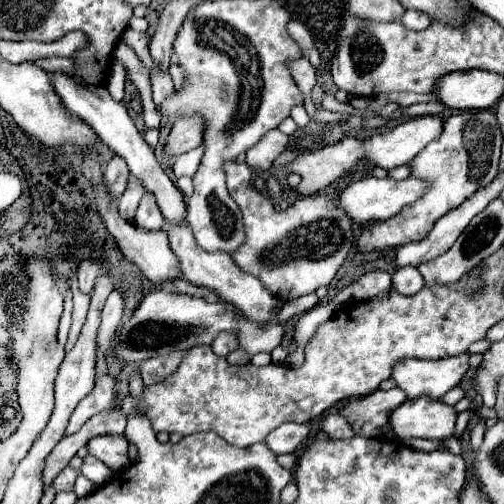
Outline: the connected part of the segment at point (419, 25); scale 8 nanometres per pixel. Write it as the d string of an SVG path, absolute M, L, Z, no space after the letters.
M409 9L403 17L401 17L401 21L403 21L403 25L407 27L407 29L425 29L429 23L431 23L431 17L427 17L427 13L423 13L423 11L415 11L415 9Z

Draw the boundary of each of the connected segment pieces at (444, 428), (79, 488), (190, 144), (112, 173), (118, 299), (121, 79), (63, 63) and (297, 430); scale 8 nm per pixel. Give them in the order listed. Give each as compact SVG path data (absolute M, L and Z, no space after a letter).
M419 397L405 401L395 413L391 413L391 427L395 435L405 441L413 437L421 439L449 439L455 435L457 411L453 405L443 403L441 399Z
M79 475L79 477L77 477L75 487L73 487L73 491L75 491L75 495L77 495L77 497L85 497L85 495L89 495L93 489L95 489L95 485L93 485L87 477L83 477L83 475Z
M187 115L183 119L177 119L169 137L167 145L163 147L165 155L181 155L187 153L203 143L205 133L205 119L201 115Z
M113 155L105 165L103 177L105 177L105 183L107 183L109 191L115 197L123 195L123 191L127 189L127 181L129 181L129 167L127 167L125 159L119 157L119 155Z
M115 289L115 291L109 295L109 299L107 299L105 307L103 307L101 327L99 327L99 331L97 331L97 347L99 347L101 351L109 351L109 341L111 341L111 337L113 337L113 333L115 333L119 321L121 321L121 315L123 315L123 297L121 297L121 293Z
M113 59L111 67L109 67L107 89L109 89L109 93L113 93L113 97L117 101L123 99L123 83L125 83L125 67L117 59Z
M43 59L35 65L39 65L45 71L63 71L63 73L73 73L75 71L75 61L73 59Z
M283 423L275 431L271 431L265 439L265 445L273 453L293 453L309 435L311 425L309 423Z

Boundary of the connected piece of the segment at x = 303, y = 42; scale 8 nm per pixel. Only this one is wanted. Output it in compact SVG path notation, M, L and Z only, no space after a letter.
M289 21L289 25L287 25L287 31L289 31L289 35L303 47L303 49L307 49L307 47L311 47L313 45L313 39L311 39L311 35L309 35L309 31L307 31L307 27L305 25L301 25L299 21Z

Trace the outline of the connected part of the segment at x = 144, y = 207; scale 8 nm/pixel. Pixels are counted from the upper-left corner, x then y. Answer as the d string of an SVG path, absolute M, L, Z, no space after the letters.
M145 193L139 207L137 207L137 215L135 215L135 223L143 229L161 229L163 227L163 215L157 207L155 195Z

